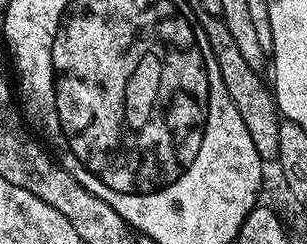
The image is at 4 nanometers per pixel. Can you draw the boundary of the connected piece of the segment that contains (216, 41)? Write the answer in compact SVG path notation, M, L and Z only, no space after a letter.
M200 17L202 31L206 31L206 39L210 43L210 51L214 51L214 63L218 63L218 71L222 71L222 83L226 83L226 91L238 107L238 115L242 115L242 123L246 123L246 131L250 131L250 139L254 143L254 151L258 151L261 161L272 163L278 155L278 127L281 116L276 108L276 98L269 82L260 78L261 74L246 63L238 43L234 43L234 35L226 27L223 17Z

